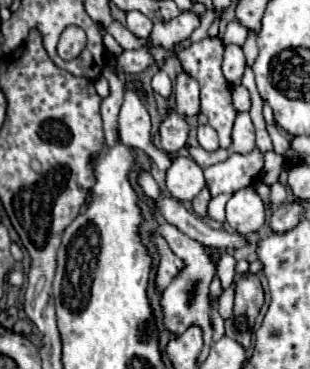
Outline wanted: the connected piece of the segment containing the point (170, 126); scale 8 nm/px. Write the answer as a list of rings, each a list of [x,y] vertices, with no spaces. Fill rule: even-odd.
[[[168,109],[168,113],[160,121],[160,147],[166,153],[180,151],[188,141],[188,123],[176,111]]]

